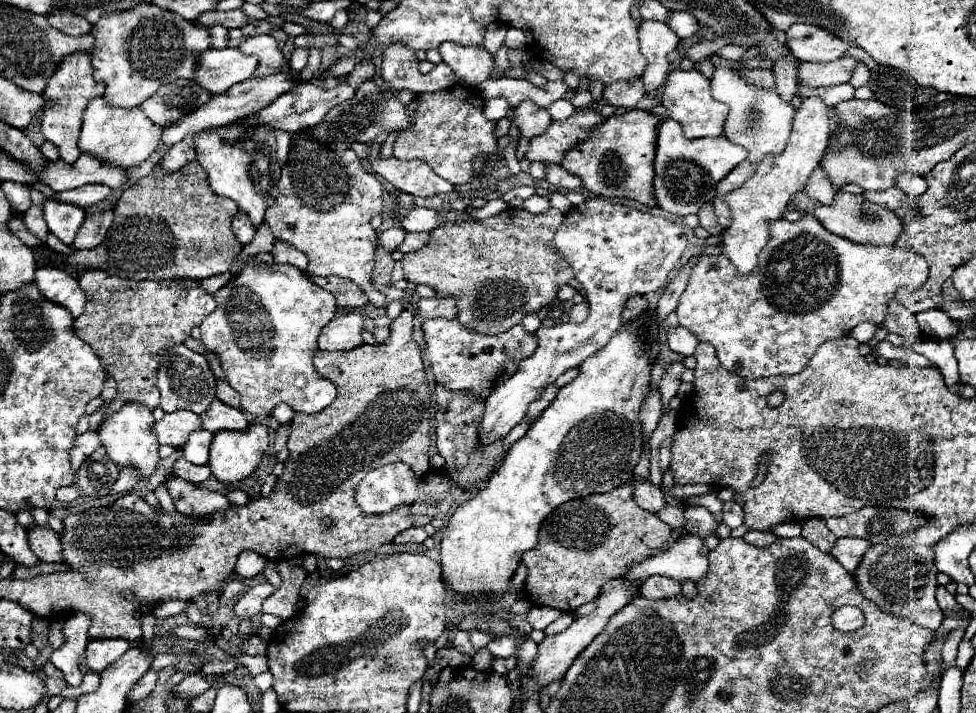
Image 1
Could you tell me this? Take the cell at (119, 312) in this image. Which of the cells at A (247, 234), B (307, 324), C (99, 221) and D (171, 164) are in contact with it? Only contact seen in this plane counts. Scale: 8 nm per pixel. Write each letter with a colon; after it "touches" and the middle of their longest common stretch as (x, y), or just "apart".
A: apart
B: touches (211, 311)
C: apart
D: apart

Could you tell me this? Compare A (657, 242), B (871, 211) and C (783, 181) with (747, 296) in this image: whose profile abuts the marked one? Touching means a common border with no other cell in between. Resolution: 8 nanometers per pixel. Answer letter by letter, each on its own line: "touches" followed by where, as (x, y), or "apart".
A: apart
B: touches (842, 236)
C: touches (757, 255)

